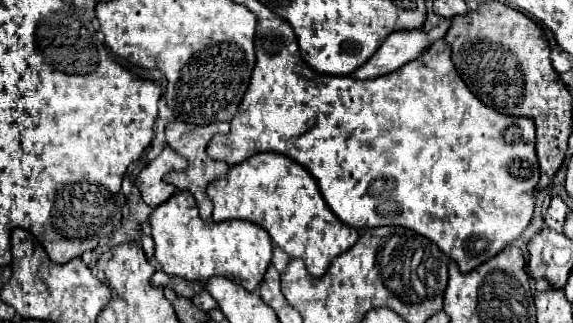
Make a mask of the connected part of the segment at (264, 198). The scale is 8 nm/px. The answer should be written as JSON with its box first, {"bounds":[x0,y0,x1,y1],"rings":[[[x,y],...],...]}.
{"bounds":[207,153,359,277],"rings":[[[255,153],[253,157],[249,157],[243,163],[231,165],[229,173],[217,181],[211,181],[207,185],[207,195],[213,201],[213,221],[229,221],[229,219],[247,219],[251,223],[261,225],[273,239],[273,243],[277,247],[281,247],[291,259],[299,257],[305,261],[307,271],[313,277],[321,277],[327,273],[331,261],[347,251],[353,243],[357,243],[359,233],[357,229],[345,225],[341,219],[337,219],[337,215],[329,209],[329,205],[325,203],[317,181],[295,161],[291,161],[285,155],[277,155],[277,153]]]}

